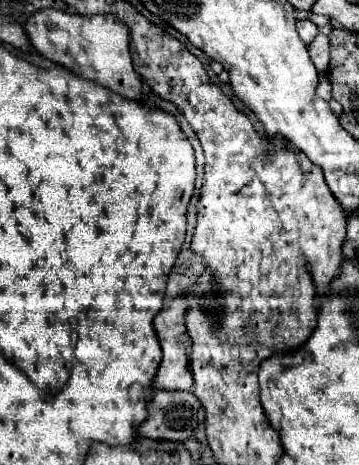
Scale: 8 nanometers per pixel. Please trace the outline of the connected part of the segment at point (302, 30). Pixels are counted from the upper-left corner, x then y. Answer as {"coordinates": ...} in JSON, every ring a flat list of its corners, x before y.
{"coordinates":[[309,19,297,21,297,31,299,31,299,35,301,35,301,39,303,39,303,43,305,43,305,45,309,45,309,43,317,37,317,33,319,33,317,25,315,25,315,23,311,23]]}

